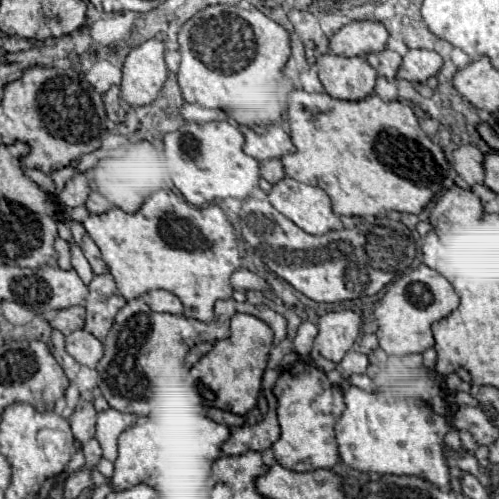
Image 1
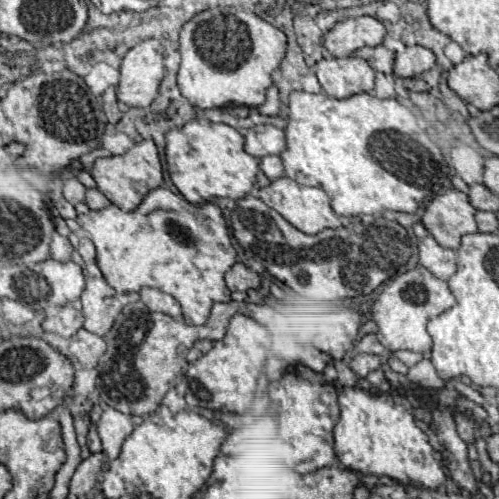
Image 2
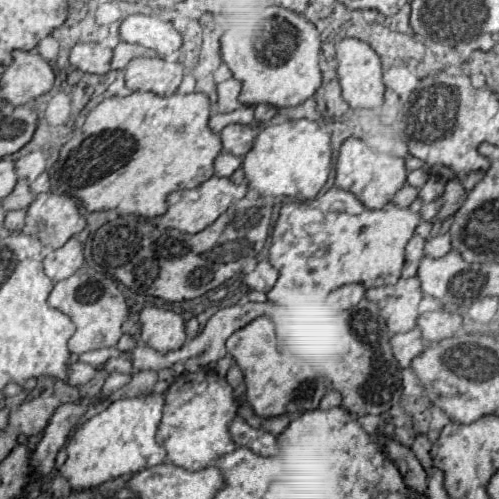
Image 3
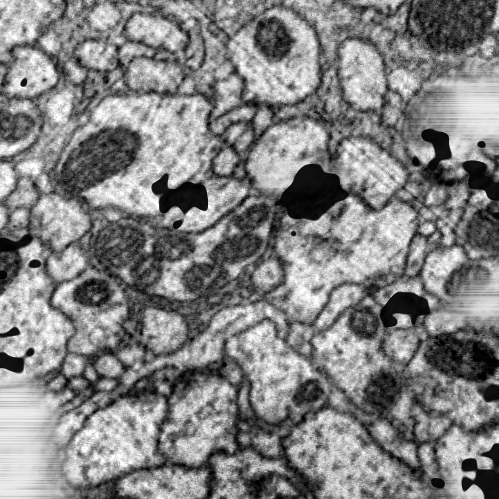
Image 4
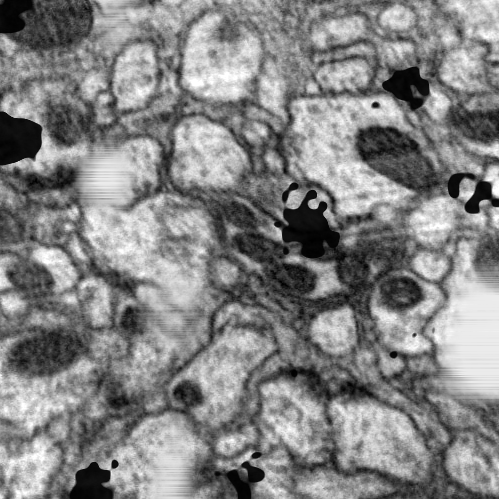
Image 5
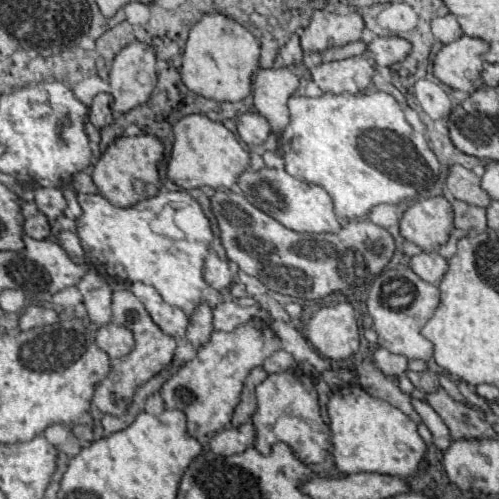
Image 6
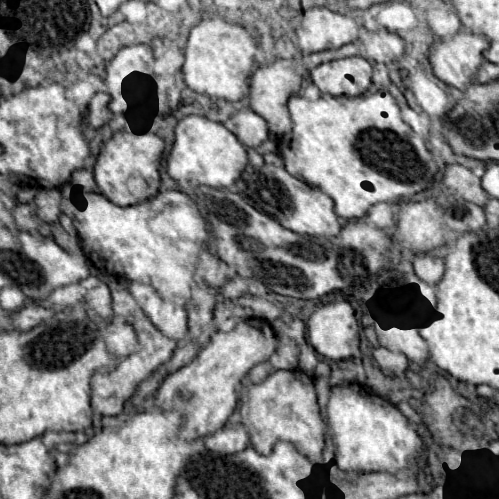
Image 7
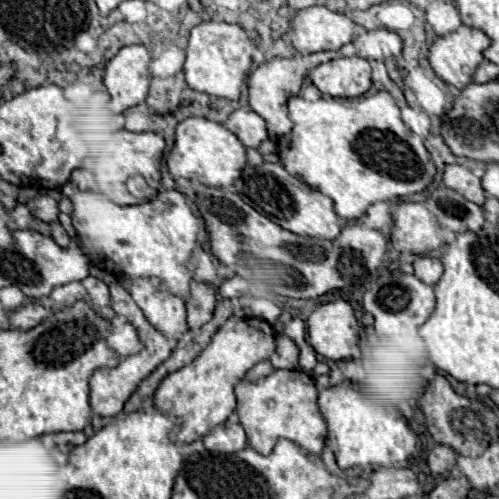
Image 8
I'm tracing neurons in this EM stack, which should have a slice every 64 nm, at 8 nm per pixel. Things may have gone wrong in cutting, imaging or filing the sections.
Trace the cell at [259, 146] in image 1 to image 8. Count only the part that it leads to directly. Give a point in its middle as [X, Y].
[245, 122]

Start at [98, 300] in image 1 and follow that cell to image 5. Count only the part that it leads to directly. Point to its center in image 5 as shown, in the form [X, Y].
[98, 296]

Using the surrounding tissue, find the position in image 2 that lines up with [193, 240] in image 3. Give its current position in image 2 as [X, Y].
[305, 240]

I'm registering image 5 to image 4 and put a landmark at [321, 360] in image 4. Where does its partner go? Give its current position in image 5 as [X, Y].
[177, 360]

